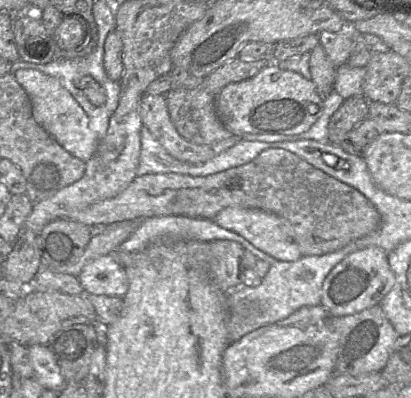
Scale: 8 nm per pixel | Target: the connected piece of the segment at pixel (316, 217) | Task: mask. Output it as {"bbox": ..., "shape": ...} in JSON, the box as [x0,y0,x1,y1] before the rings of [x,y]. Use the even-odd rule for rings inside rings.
{"bbox":[64,148,381,256],"shape":[[[279,148],[267,149],[246,164],[205,177],[174,173],[140,175],[118,196],[94,203],[64,218],[92,228],[125,220],[145,220],[154,216],[177,215],[212,220],[226,207],[261,209],[284,219],[291,227],[292,240],[298,245],[302,256],[324,255],[337,251],[375,232],[381,222],[379,212],[358,190]]]}

